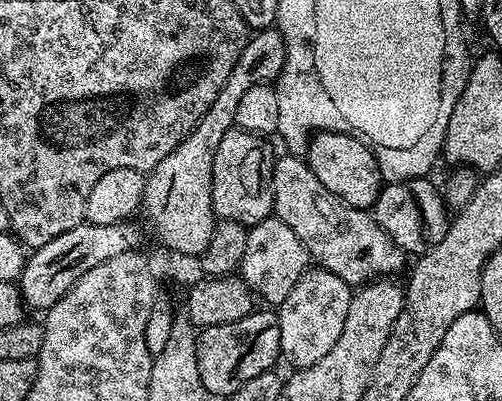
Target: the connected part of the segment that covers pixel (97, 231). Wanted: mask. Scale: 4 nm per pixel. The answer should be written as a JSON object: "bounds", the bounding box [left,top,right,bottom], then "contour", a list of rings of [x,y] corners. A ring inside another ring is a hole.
{"bounds":[20,220,142,312],"contour":[[[127,220],[116,224],[83,224],[64,232],[64,236],[56,236],[56,240],[48,240],[48,244],[37,247],[27,257],[26,266],[22,270],[20,289],[22,301],[39,312],[50,309],[56,300],[60,300],[96,264],[104,264],[104,260],[112,260],[112,256],[120,256],[129,250],[141,247],[142,234],[134,227],[133,221]]]}

